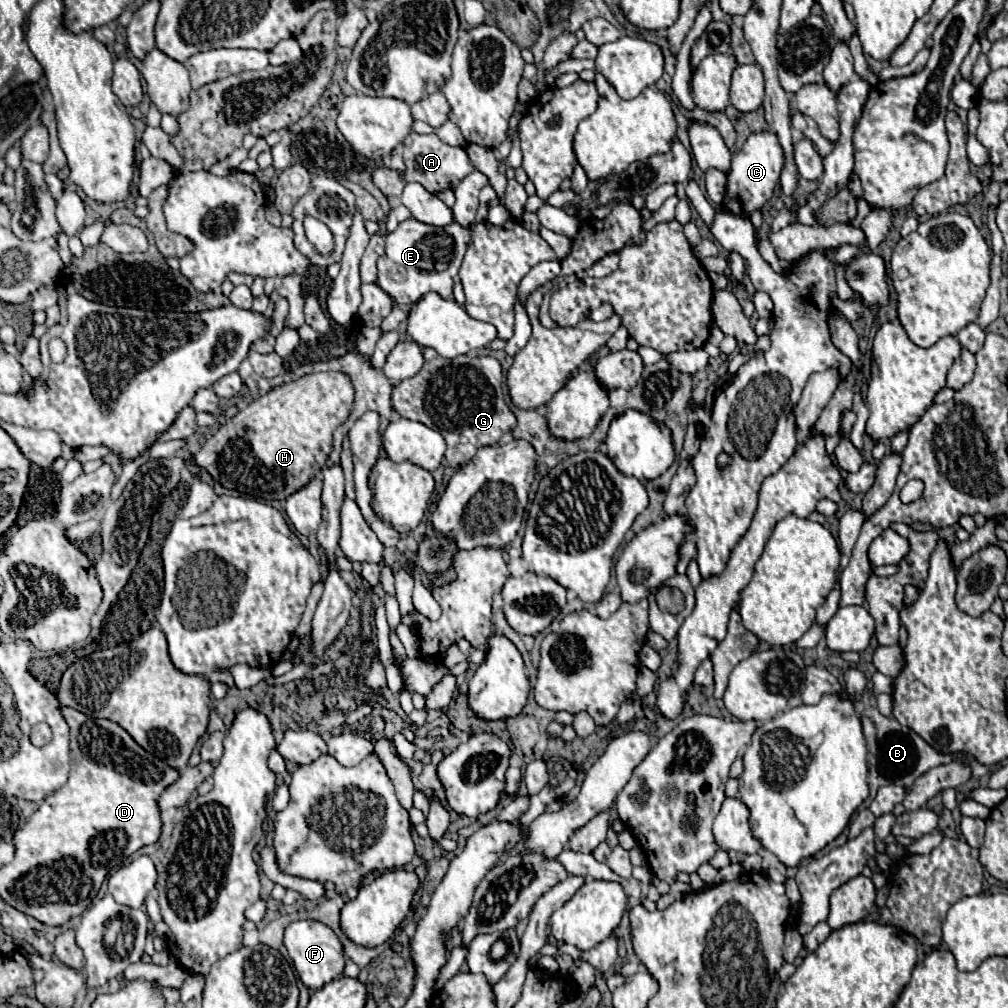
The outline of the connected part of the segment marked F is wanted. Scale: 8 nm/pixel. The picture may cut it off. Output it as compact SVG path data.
M314 920L292 922L284 932L284 946L298 970L300 980L304 982L304 986L308 990L318 990L324 984L342 976L342 970L344 970L342 944L336 938L336 934L328 926L324 926L322 922L314 922Z

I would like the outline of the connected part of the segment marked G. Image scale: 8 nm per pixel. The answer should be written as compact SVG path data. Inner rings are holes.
M432 348L422 350L424 366L412 378L398 382L392 390L392 408L408 420L418 420L428 428L440 432L446 440L446 462L458 470L468 464L478 448L494 446L504 434L508 434L516 416L504 402L502 394L502 368L496 358L490 356L458 356L446 360L438 356ZM436 368L438 368L438 394L430 394L436 384Z

